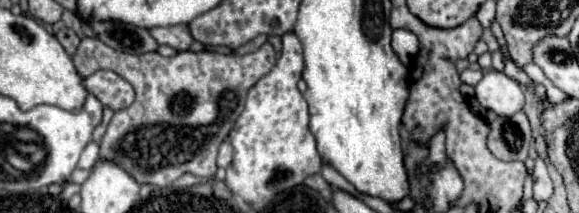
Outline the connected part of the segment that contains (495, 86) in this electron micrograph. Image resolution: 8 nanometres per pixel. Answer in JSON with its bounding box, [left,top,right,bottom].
[476,71,524,117]

